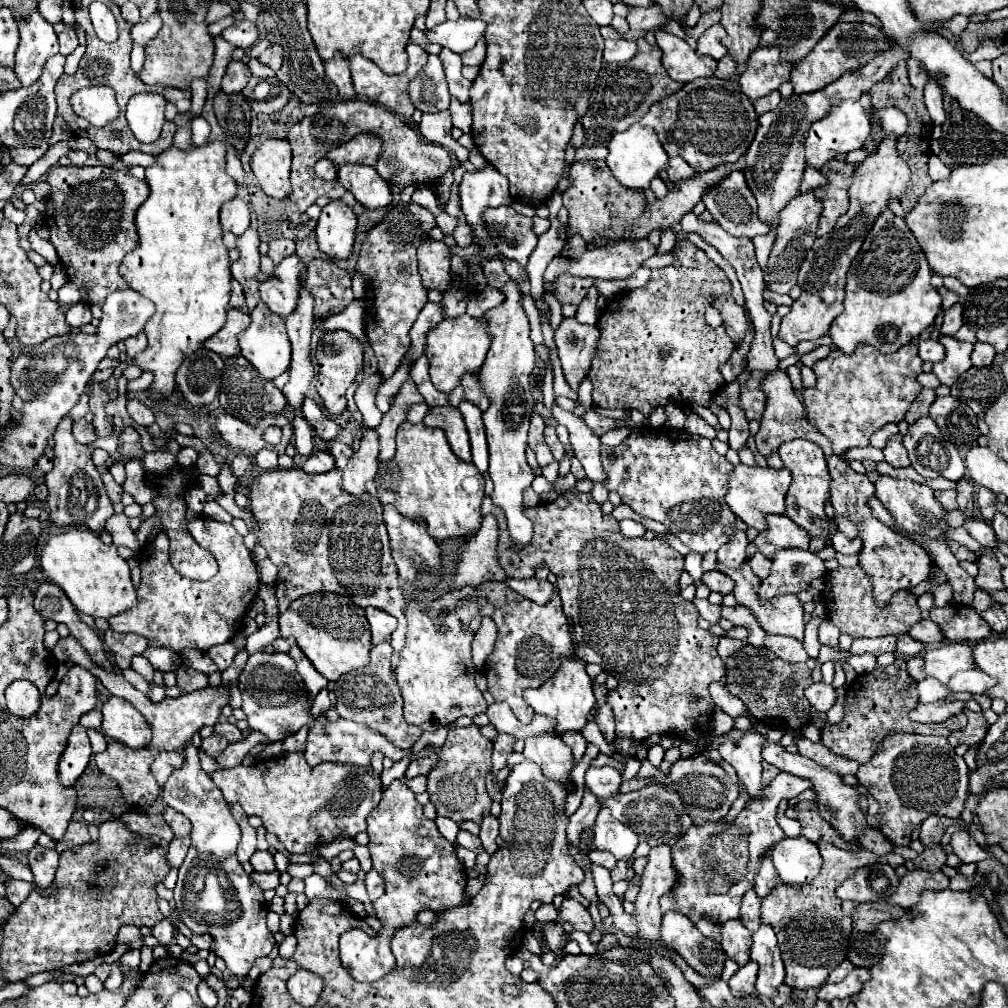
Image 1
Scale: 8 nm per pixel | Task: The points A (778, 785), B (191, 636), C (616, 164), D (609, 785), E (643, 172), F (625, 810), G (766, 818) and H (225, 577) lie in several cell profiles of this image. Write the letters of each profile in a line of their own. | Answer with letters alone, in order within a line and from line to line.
A G
B H
C E
D
F

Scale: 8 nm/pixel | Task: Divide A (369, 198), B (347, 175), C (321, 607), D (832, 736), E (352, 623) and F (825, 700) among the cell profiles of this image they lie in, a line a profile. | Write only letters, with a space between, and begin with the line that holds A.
A B
C E
D
F

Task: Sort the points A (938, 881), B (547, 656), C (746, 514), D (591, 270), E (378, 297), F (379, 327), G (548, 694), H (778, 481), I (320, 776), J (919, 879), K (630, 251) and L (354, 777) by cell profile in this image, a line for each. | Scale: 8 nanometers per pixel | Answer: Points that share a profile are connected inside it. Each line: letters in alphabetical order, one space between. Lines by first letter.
A J
B
C H
D K
E F
G
I L

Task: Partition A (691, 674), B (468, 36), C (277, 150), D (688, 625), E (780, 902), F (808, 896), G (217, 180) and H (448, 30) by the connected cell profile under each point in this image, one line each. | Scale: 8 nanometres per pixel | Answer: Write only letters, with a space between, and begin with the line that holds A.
A D
B H
C
E F
G

